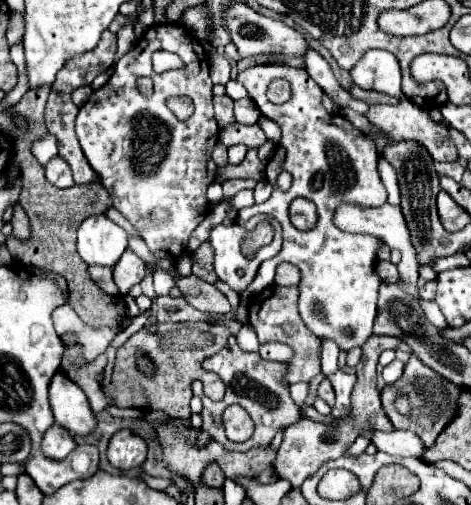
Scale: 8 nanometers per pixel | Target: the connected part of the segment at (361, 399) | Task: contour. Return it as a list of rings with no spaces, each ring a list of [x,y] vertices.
[[[372,334],[364,346],[362,346],[362,360],[360,364],[356,366],[356,376],[358,376],[358,382],[354,386],[354,392],[352,392],[352,410],[348,416],[344,418],[338,418],[338,422],[334,424],[324,424],[324,422],[312,422],[310,418],[302,416],[296,424],[288,426],[286,432],[284,432],[284,440],[278,448],[278,460],[276,460],[276,470],[280,472],[282,478],[288,478],[292,482],[294,488],[300,488],[300,484],[312,476],[320,464],[324,460],[330,460],[330,458],[340,458],[344,456],[344,452],[350,448],[350,444],[362,434],[362,432],[368,432],[368,430],[382,430],[382,432],[390,432],[394,430],[392,428],[392,422],[388,420],[384,408],[382,408],[382,402],[380,402],[380,390],[376,386],[376,366],[378,366],[378,358],[384,350],[388,348],[396,348],[400,346],[402,340],[400,338],[394,338],[394,336],[376,336]]]

